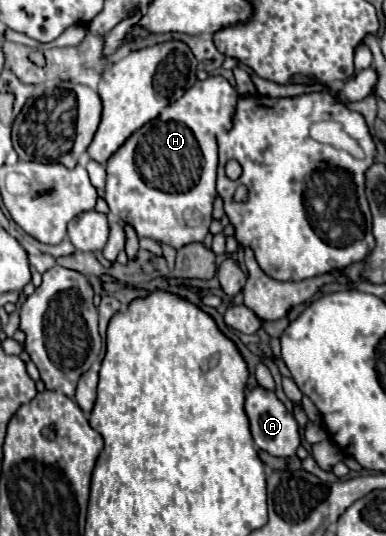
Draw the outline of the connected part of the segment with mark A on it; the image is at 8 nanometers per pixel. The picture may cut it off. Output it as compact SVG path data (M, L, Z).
M256 386L246 394L246 404L244 404L246 416L250 420L250 430L252 430L252 438L256 442L258 448L262 448L264 452L268 452L270 456L278 456L278 458L290 458L296 454L298 446L300 446L300 432L298 432L298 424L292 416L292 412L286 410L286 406L278 400L278 396L272 390L266 390L264 386Z

